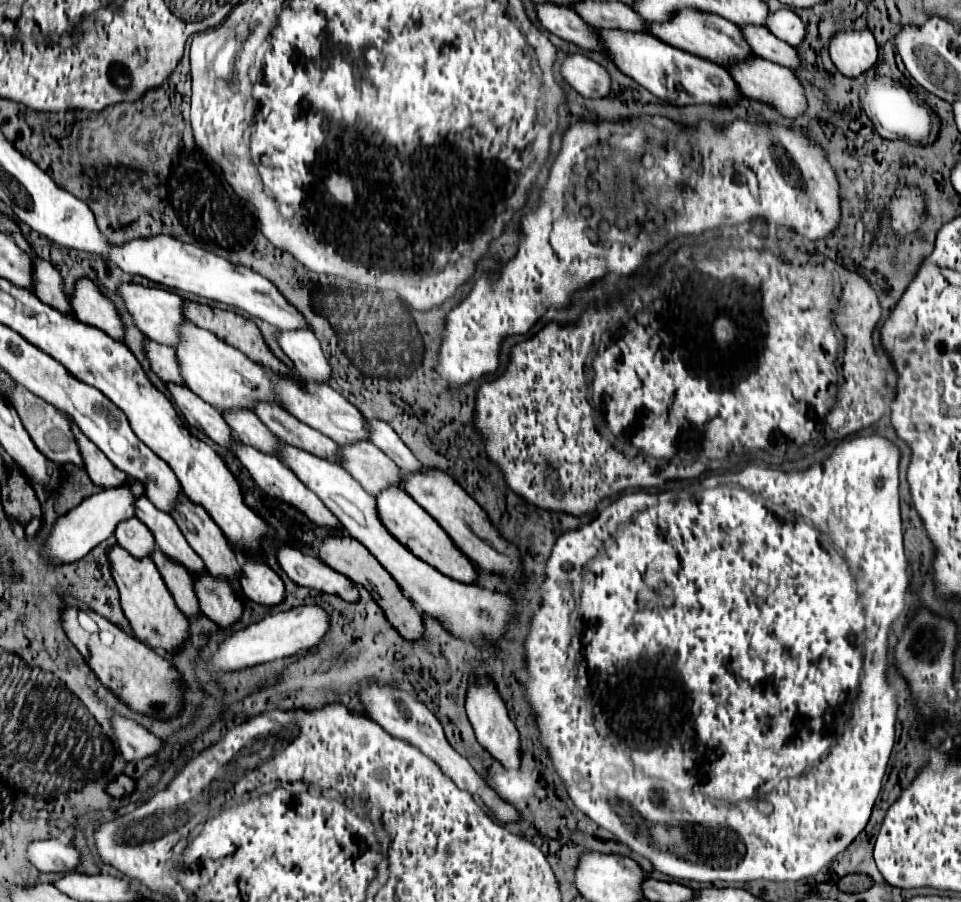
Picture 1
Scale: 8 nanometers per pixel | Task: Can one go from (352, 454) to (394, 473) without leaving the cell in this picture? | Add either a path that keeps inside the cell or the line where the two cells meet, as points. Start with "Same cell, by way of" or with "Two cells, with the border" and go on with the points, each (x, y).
Same cell, by way of (373, 460)

